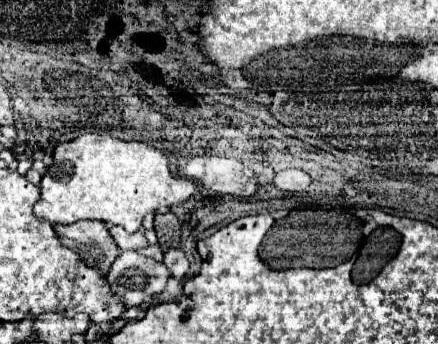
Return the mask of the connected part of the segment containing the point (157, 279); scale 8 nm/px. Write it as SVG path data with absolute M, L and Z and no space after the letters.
M122 251L112 263L106 283L126 309L142 305L148 297L164 291L170 271L164 263L144 257L136 251Z

